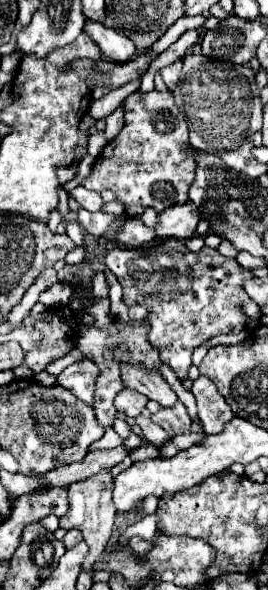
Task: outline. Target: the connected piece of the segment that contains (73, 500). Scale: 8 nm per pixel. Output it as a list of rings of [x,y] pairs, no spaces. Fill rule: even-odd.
[[[107,471],[69,485],[69,511],[59,519],[59,527],[75,527],[83,533],[83,541],[89,545],[89,553],[83,559],[83,571],[93,569],[93,563],[101,557],[111,539],[111,529],[117,513],[115,507],[111,505],[111,493],[113,493],[113,477]]]

